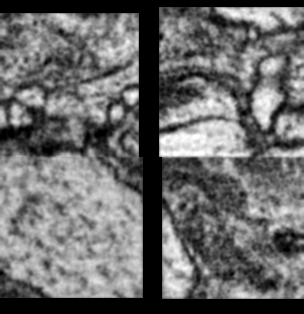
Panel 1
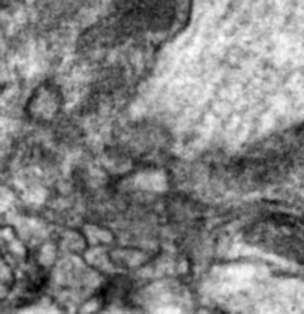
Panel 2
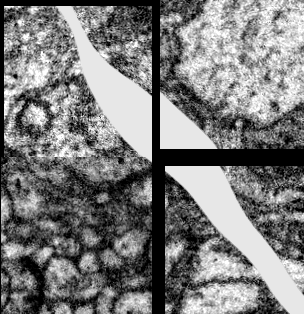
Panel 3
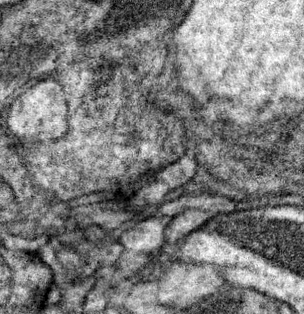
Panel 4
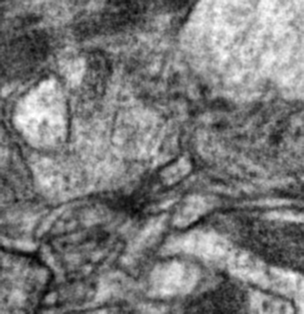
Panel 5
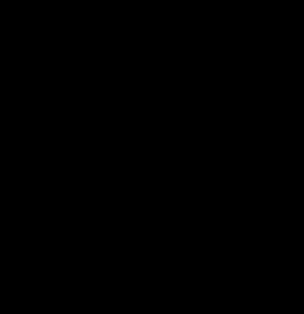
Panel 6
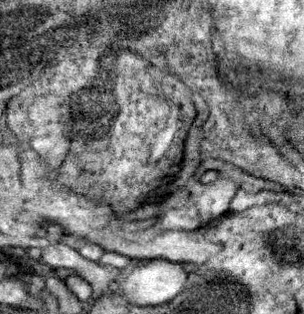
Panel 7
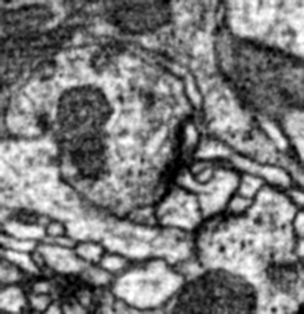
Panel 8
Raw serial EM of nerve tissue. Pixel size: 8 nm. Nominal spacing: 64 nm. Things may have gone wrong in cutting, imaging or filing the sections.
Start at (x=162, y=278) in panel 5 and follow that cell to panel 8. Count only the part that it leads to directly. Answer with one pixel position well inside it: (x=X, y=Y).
(x=148, y=284)

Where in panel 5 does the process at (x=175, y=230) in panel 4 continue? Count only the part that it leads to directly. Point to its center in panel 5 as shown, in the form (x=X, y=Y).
(x=185, y=213)

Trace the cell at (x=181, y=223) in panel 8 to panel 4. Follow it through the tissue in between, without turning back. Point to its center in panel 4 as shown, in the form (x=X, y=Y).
(x=144, y=240)

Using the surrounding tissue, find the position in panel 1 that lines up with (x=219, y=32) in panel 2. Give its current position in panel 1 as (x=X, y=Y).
(x=69, y=165)

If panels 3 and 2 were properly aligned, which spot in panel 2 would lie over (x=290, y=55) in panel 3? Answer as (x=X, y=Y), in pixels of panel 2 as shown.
(x=277, y=72)

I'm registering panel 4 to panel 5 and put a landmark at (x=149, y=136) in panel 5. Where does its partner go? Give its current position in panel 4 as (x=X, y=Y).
(x=150, y=134)

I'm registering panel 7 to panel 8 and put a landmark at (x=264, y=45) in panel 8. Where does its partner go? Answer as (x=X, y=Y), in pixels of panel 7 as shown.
(x=265, y=44)

